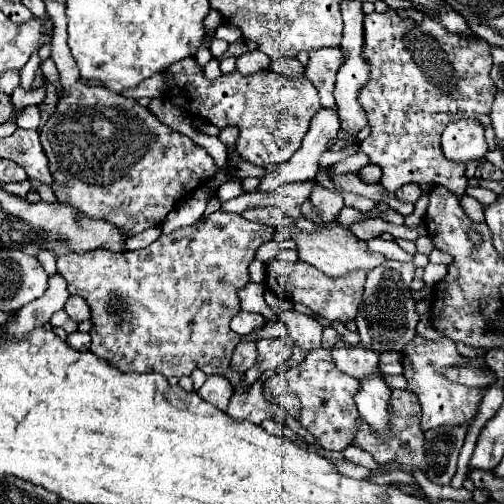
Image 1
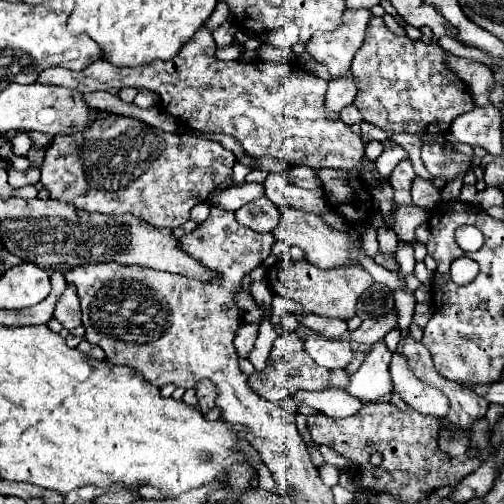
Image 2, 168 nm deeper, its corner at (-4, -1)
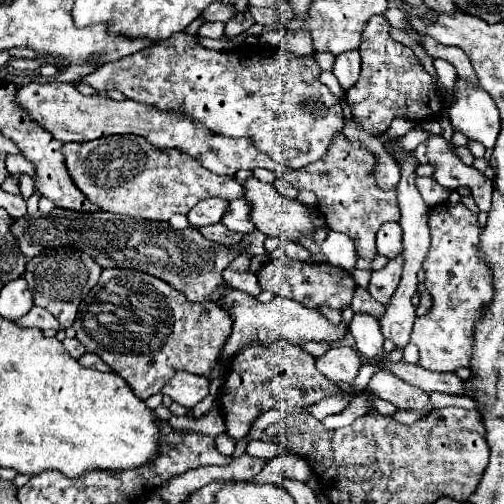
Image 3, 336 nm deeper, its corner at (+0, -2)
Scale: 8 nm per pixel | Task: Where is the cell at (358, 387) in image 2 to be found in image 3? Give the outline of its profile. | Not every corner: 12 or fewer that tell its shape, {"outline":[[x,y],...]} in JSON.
{"outline":[[355,315],[349,331],[365,359],[383,351],[379,323],[371,315]]}

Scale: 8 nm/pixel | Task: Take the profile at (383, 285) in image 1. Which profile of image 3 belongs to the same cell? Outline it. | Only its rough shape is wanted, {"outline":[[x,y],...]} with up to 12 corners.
{"outline":[[357,287],[351,309],[379,317],[383,305],[369,289]]}

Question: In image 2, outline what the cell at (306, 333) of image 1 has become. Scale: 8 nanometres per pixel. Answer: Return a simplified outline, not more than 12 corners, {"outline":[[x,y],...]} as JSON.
{"outline":[[307,336],[305,350],[327,370],[345,370],[353,360],[349,340]]}

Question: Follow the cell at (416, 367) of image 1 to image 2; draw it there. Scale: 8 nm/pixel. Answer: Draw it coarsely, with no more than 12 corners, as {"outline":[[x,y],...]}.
{"outline":[[403,354],[389,374],[399,394],[419,414],[445,418],[447,396],[411,376]]}

